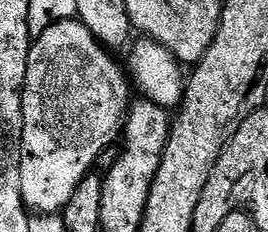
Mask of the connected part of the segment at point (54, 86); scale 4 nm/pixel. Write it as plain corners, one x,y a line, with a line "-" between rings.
75,17
52,24
32,42
29,61
25,69
25,85
23,86
23,140
21,141
21,197
24,204
32,212
41,215
53,215
62,212
63,207
69,205
69,197
73,197
73,189
77,189
77,185
81,185
81,181
87,175
92,174
102,151
120,138
127,108
133,102
133,94
131,95
131,87
127,84
127,79
123,76
118,61
111,55
114,54
102,43
95,40
93,33
89,33
86,25
80,23
78,18

